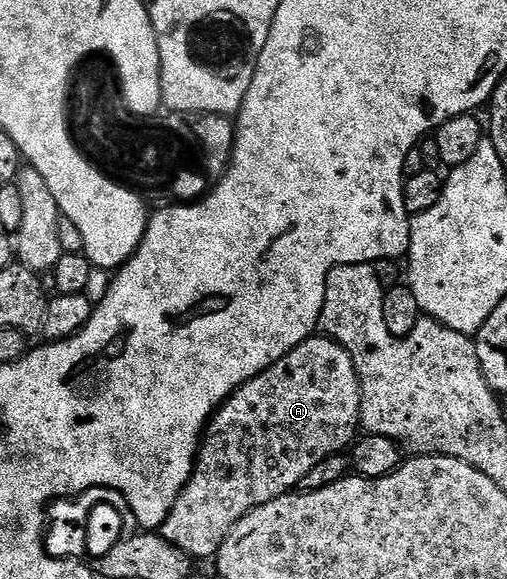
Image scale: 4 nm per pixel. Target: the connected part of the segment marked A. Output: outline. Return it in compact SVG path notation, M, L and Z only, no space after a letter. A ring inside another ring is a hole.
M312 336L306 338L300 346L290 350L287 357L277 360L277 364L273 364L268 370L262 370L257 376L253 376L253 380L249 380L244 386L234 390L227 397L227 401L215 411L211 421L207 423L206 430L201 435L199 453L195 456L195 471L192 472L191 479L187 481L187 486L181 492L181 496L177 496L177 504L173 504L169 516L163 521L161 533L164 540L177 548L181 548L181 552L185 552L193 560L199 560L199 558L214 559L218 555L221 544L225 544L225 540L230 536L232 528L245 515L253 512L253 508L269 504L269 500L277 500L282 494L292 493L296 487L303 483L305 476L309 476L309 472L313 472L313 468L317 468L317 464L321 464L321 460L334 454L344 453L356 441L357 433L355 434L355 430L360 429L360 412L361 388L359 387L357 368L353 364L353 356L349 356L349 352L340 342L335 342L329 337Z

